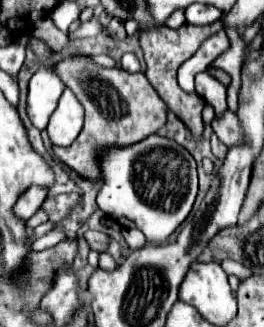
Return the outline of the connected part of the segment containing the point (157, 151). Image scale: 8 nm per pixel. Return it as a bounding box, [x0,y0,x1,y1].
[98,135,198,243]

